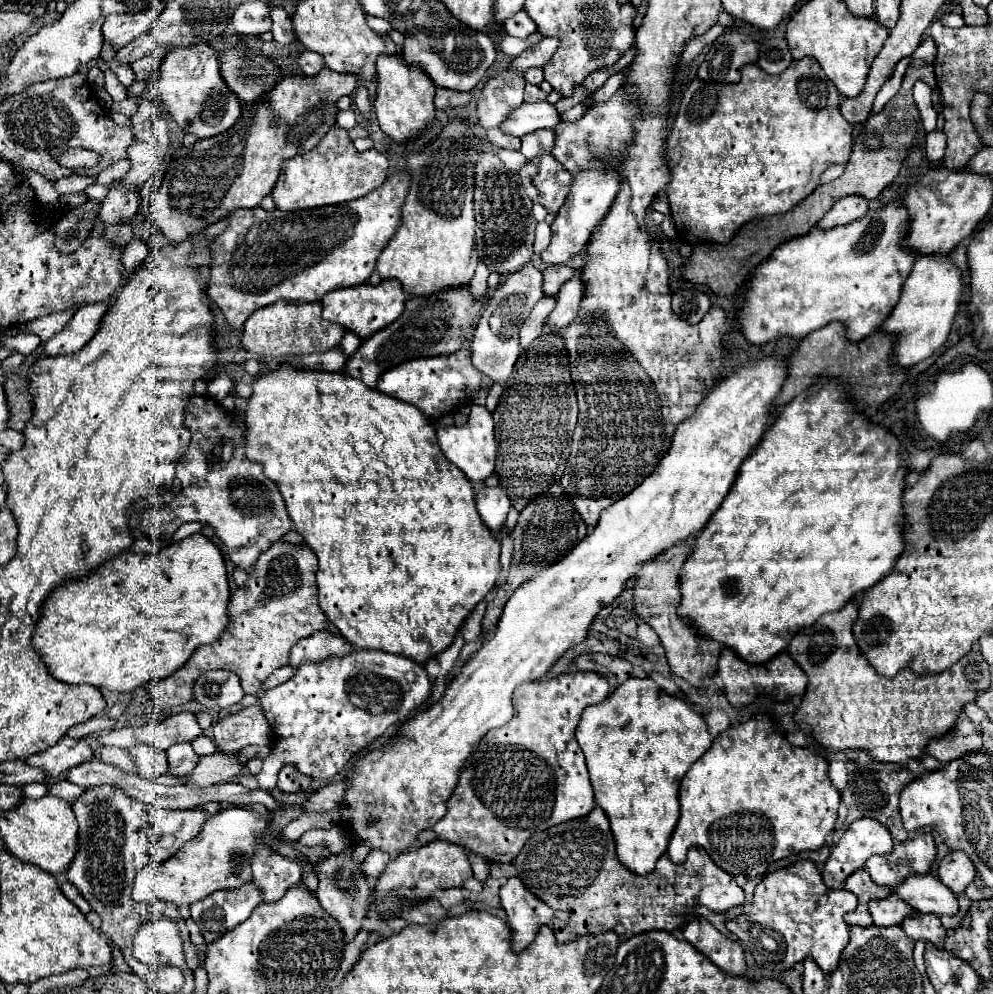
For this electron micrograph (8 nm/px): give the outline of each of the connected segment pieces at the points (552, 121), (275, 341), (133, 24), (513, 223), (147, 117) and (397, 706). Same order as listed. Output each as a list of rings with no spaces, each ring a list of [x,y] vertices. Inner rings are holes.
[[[536,102],[536,104],[522,104],[518,106],[502,124],[500,130],[512,136],[524,136],[534,130],[542,128],[556,128],[560,124],[560,114],[550,102]]]
[[[278,300],[266,308],[252,312],[242,330],[242,348],[260,356],[302,356],[338,348],[344,332],[346,330],[340,324],[330,324],[322,320],[320,302]]]
[[[162,4],[150,8],[148,12],[138,12],[138,14],[110,14],[104,20],[102,26],[102,36],[104,42],[108,42],[114,50],[124,48],[126,44],[130,44],[136,36],[144,34],[150,24],[154,24],[154,20],[160,16],[162,12]]]
[[[484,152],[480,154],[476,164],[478,164],[474,194],[474,208],[478,220],[476,250],[490,272],[510,276],[510,272],[516,272],[518,268],[526,266],[534,256],[532,244],[536,218],[532,214],[532,200],[526,196],[520,176],[516,172],[510,172],[496,154]]]
[[[138,96],[136,100],[140,102],[140,108],[132,116],[134,144],[128,148],[132,168],[122,178],[132,190],[138,190],[156,172],[168,148],[166,120],[144,96]]]
[[[354,650],[350,652],[350,656],[342,658],[332,656],[322,662],[302,662],[298,672],[290,680],[266,690],[260,700],[260,706],[274,734],[278,736],[278,740],[272,744],[272,754],[264,758],[264,766],[256,776],[260,788],[274,790],[278,772],[286,764],[298,766],[300,772],[312,778],[332,780],[336,774],[344,770],[352,754],[380,738],[390,726],[404,722],[410,716],[410,712],[416,710],[430,696],[430,692],[432,680],[422,664],[384,650]]]

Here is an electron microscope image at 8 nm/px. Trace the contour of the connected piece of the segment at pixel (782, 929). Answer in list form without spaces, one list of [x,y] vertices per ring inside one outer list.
[[[798,860],[766,874],[754,890],[752,910],[734,920],[726,920],[726,928],[738,936],[754,960],[768,970],[782,972],[804,958],[814,958],[824,972],[832,972],[848,944],[844,914],[854,908],[856,896],[850,890],[826,888],[814,862]]]

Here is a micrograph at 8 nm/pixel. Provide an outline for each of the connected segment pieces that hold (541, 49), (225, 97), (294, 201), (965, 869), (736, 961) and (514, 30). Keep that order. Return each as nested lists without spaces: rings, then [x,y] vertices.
[[[550,36],[542,38],[538,44],[534,44],[532,48],[524,50],[518,58],[514,58],[510,66],[520,72],[526,72],[532,66],[544,66],[552,58],[552,54],[558,50],[558,44],[560,44],[558,38],[550,38]]]
[[[192,44],[190,48],[170,48],[164,56],[158,78],[154,80],[166,112],[178,126],[196,138],[210,138],[228,130],[240,116],[240,100],[226,88],[220,74],[220,60],[208,44]]]
[[[334,126],[316,148],[286,160],[284,164],[286,180],[276,182],[272,190],[272,198],[276,208],[284,212],[340,204],[362,198],[372,190],[380,188],[386,176],[388,176],[388,160],[378,150],[370,148],[366,152],[358,152],[350,142],[348,132],[344,128]]]
[[[950,852],[938,866],[938,878],[954,894],[962,894],[964,888],[974,880],[976,868],[964,852]]]
[[[694,916],[682,930],[686,942],[710,958],[722,972],[730,976],[742,976],[746,970],[744,952],[738,942],[718,932],[708,920]]]
[[[516,12],[514,16],[510,16],[510,20],[504,22],[504,32],[508,36],[516,36],[516,38],[526,38],[536,30],[536,24],[532,22],[532,18],[526,12]]]

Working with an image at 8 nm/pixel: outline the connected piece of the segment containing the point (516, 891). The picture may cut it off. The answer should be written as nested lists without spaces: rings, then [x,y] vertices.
[[[518,878],[506,880],[500,888],[500,898],[512,928],[514,952],[524,950],[534,940],[534,932],[538,932],[540,926],[552,924],[552,920],[560,916],[556,910],[550,910],[548,904],[542,904],[538,896],[534,898],[534,894]]]

